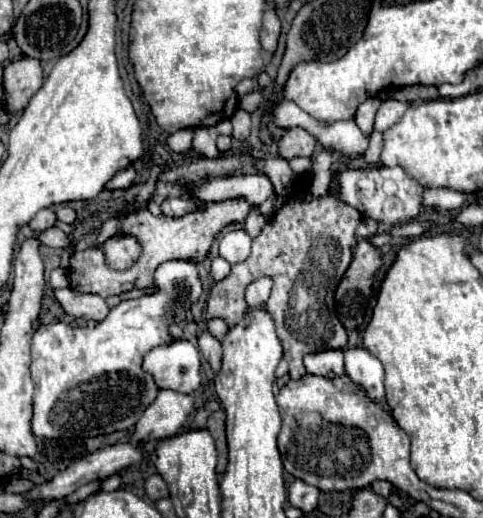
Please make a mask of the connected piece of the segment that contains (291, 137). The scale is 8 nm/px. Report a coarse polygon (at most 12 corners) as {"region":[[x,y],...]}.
{"region":[[288,129],[278,141],[286,161],[312,157],[314,137],[304,129]]}

